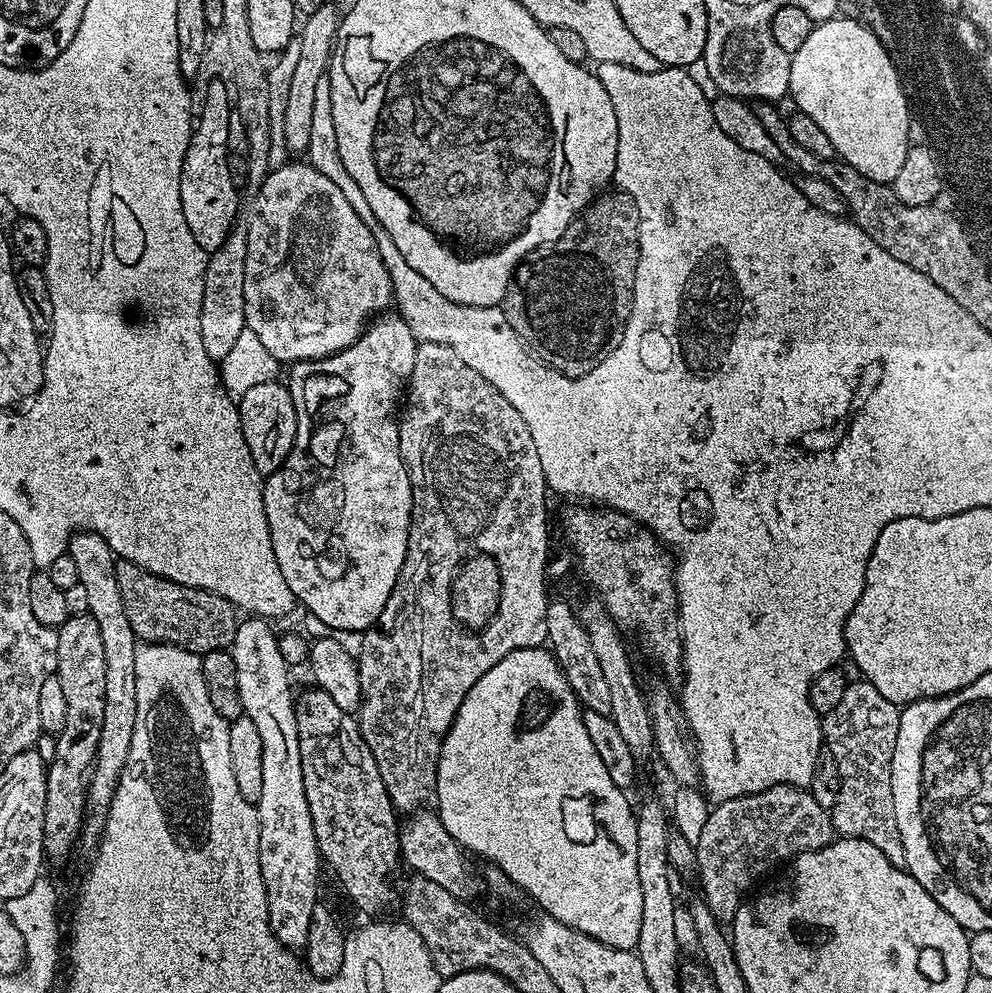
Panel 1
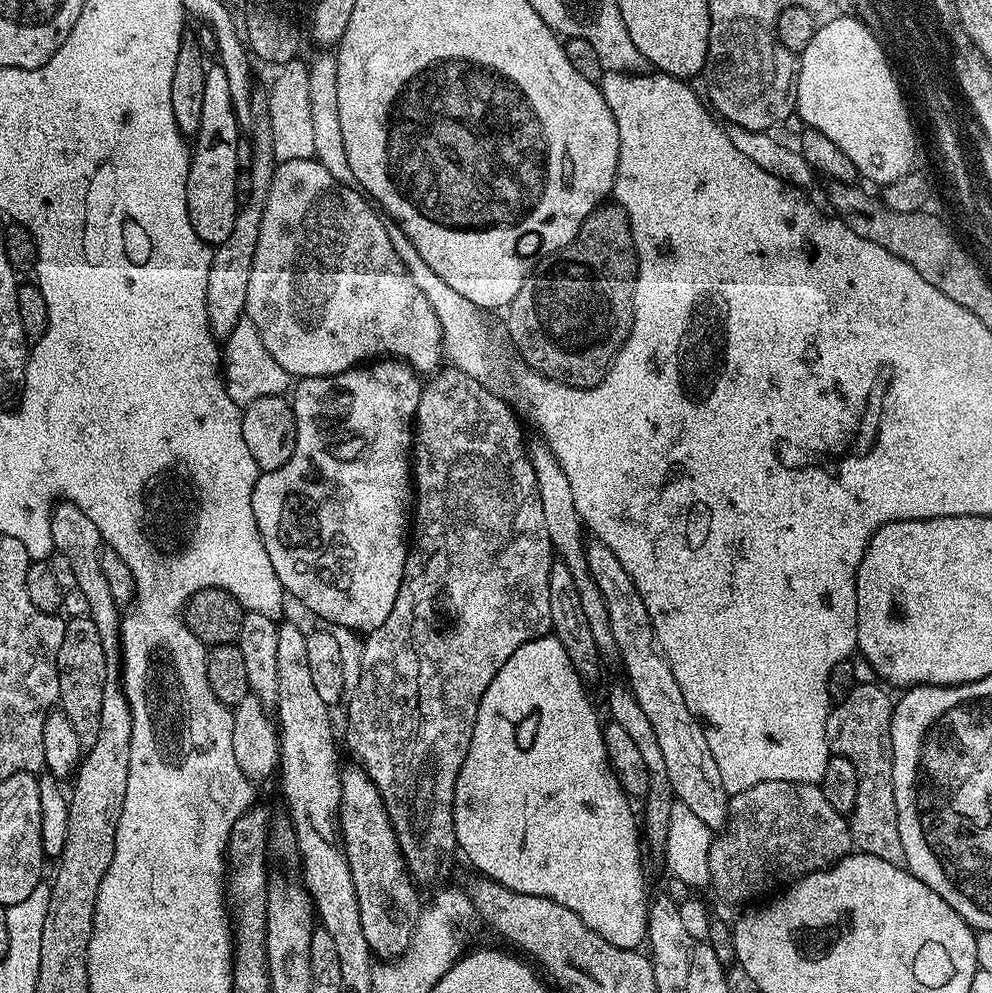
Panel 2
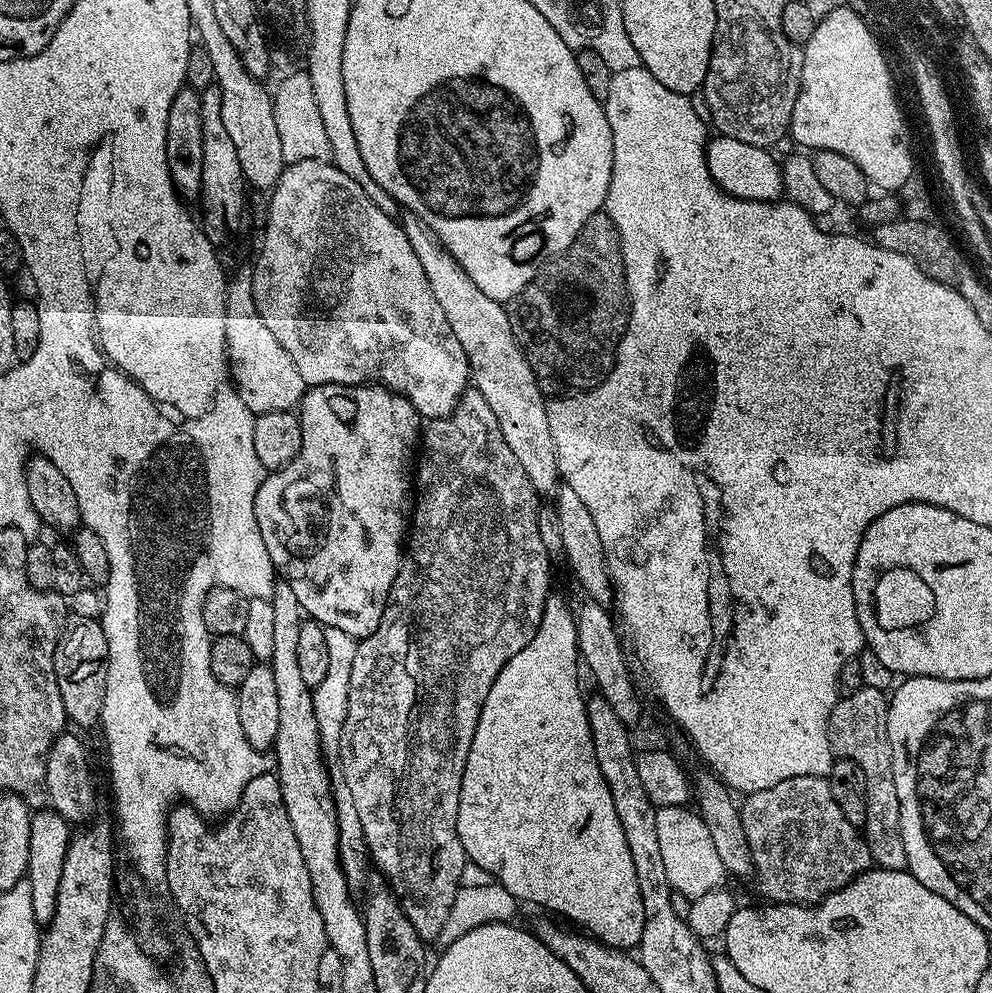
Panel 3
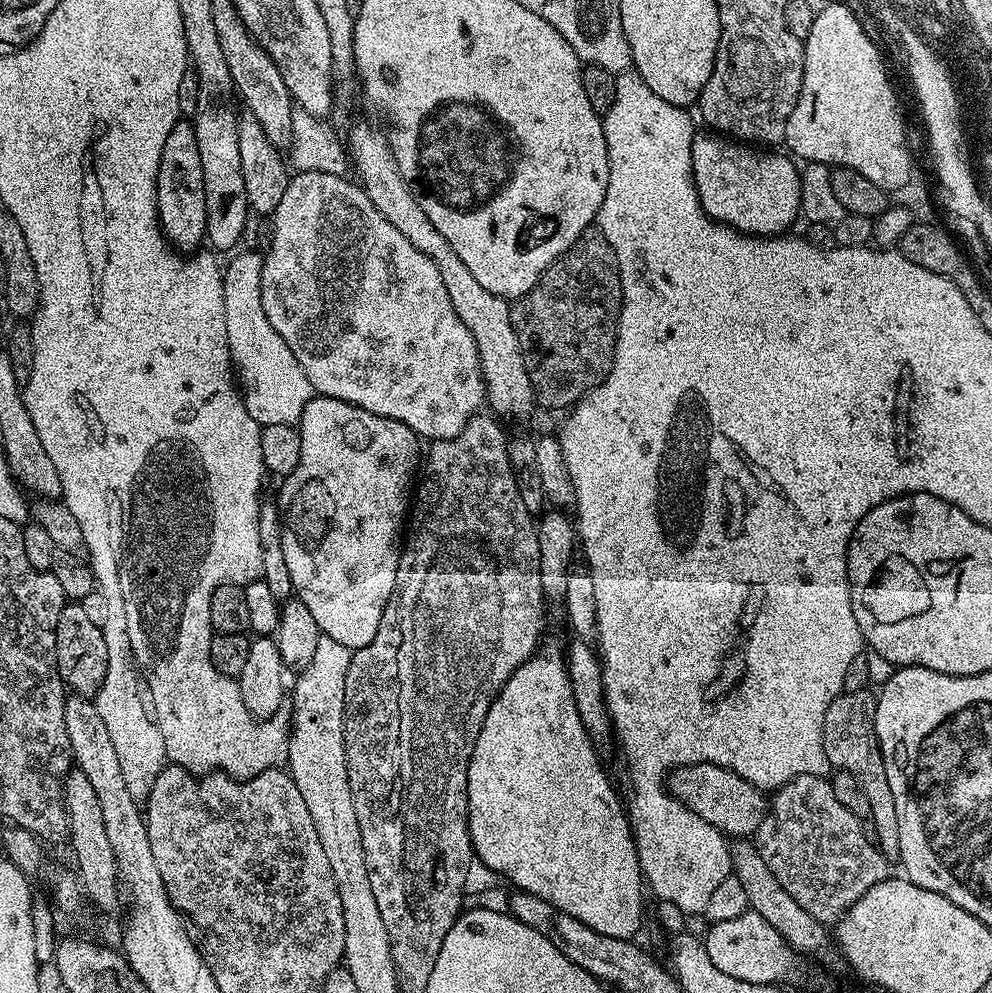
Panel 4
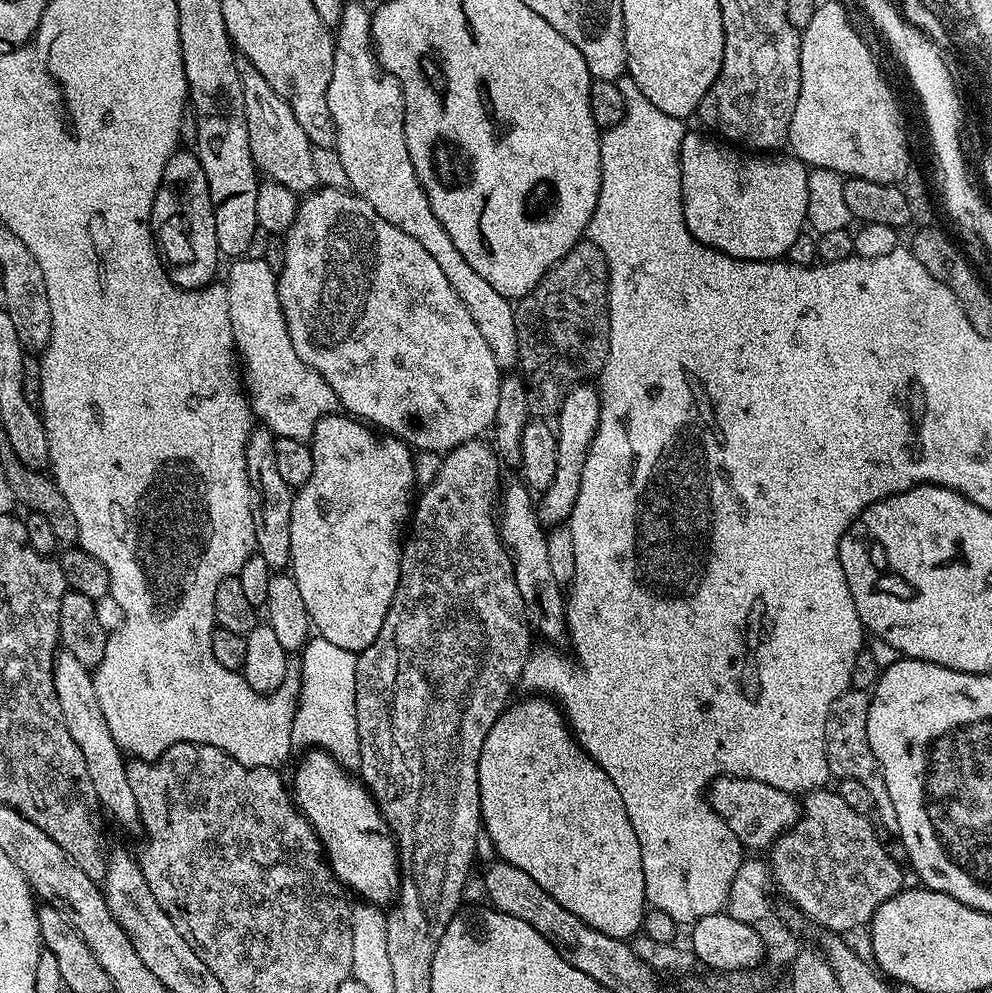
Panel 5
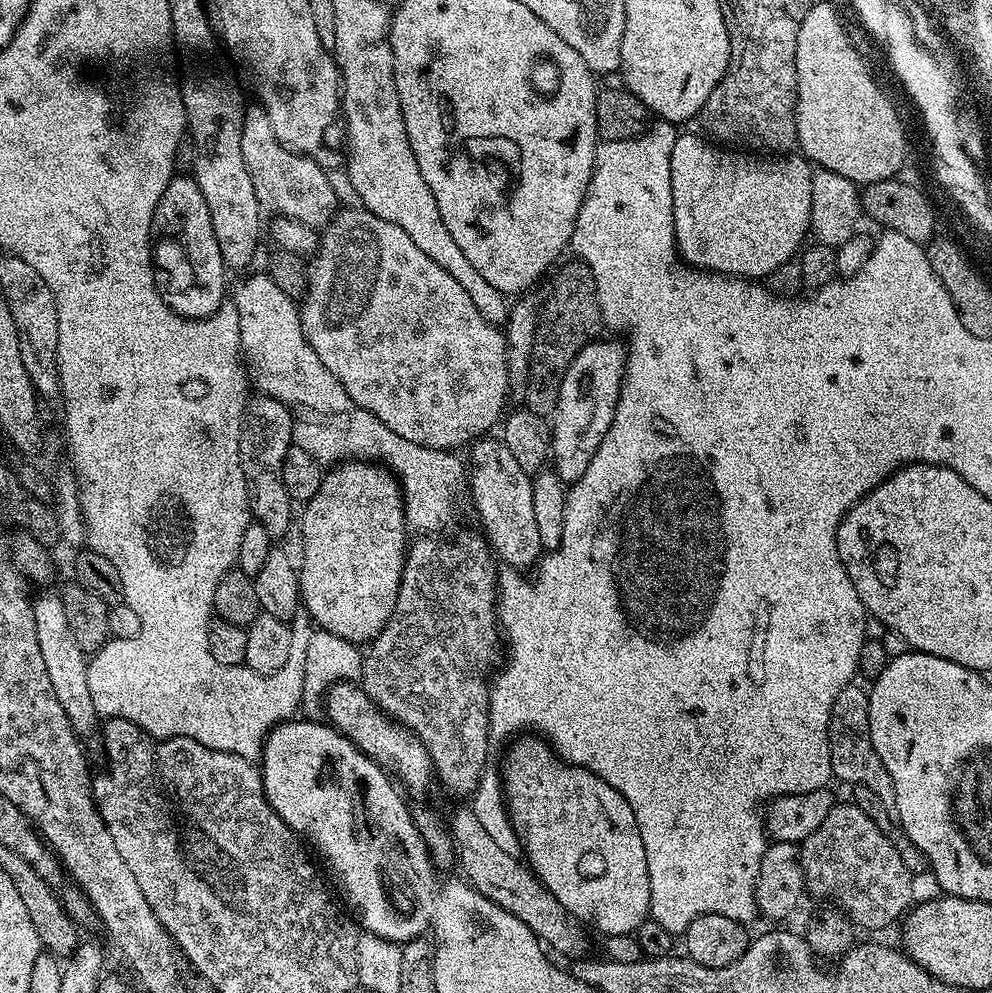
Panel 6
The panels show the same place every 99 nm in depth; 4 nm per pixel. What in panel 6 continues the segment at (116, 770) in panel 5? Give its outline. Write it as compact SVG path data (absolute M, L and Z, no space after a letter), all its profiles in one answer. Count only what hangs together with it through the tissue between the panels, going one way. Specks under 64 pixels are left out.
M37 595L32 601L32 609L34 610L34 628L38 630L38 650L42 650L42 662L46 662L46 674L50 674L50 686L54 686L54 694L70 722L70 726L76 731L76 735L81 738L87 737L87 732L92 732L95 728L97 731L98 728L96 703L94 698L90 698L89 657L82 650L82 646L78 646L74 633L70 631L70 622L66 622L66 610L62 606L59 595L40 597Z

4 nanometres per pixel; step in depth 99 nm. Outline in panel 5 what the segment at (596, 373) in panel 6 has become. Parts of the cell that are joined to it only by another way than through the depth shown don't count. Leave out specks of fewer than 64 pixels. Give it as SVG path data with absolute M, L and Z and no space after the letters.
M585 382L577 388L572 388L562 402L558 419L554 424L558 442L558 462L555 463L554 482L550 482L550 486L542 493L536 504L536 516L541 524L560 526L571 521L574 506L579 502L578 492L582 486L582 470L585 467L590 446L596 439L599 417L600 393L591 383Z

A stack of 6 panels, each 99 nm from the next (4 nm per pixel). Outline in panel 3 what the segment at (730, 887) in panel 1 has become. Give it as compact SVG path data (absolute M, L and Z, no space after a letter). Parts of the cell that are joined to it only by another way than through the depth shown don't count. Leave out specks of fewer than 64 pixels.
M795 776L786 782L778 782L773 788L766 790L758 790L757 792L747 793L746 799L748 800L739 805L740 817L742 818L742 826L746 830L746 838L748 845L752 851L752 871L754 873L754 881L760 887L760 892L765 897L763 898L768 902L775 902L777 904L816 904L819 900L823 900L825 896L836 892L839 888L844 888L861 872L868 871L873 867L872 855L868 849L867 842L864 841L861 829L856 828L847 821L846 815L839 809L838 804L834 800L831 793L830 786L827 779L823 776Z

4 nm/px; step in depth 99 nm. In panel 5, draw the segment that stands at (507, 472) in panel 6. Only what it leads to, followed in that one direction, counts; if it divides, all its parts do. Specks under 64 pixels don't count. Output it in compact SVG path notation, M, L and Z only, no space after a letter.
M523 483L503 485L498 496L498 527L504 547L512 555L514 578L518 582L518 592L531 627L539 635L541 632L548 639L545 641L549 645L567 645L569 638L565 612L566 596L562 585L554 578L554 570L550 570L550 557L546 554L546 528L536 516L533 493Z

